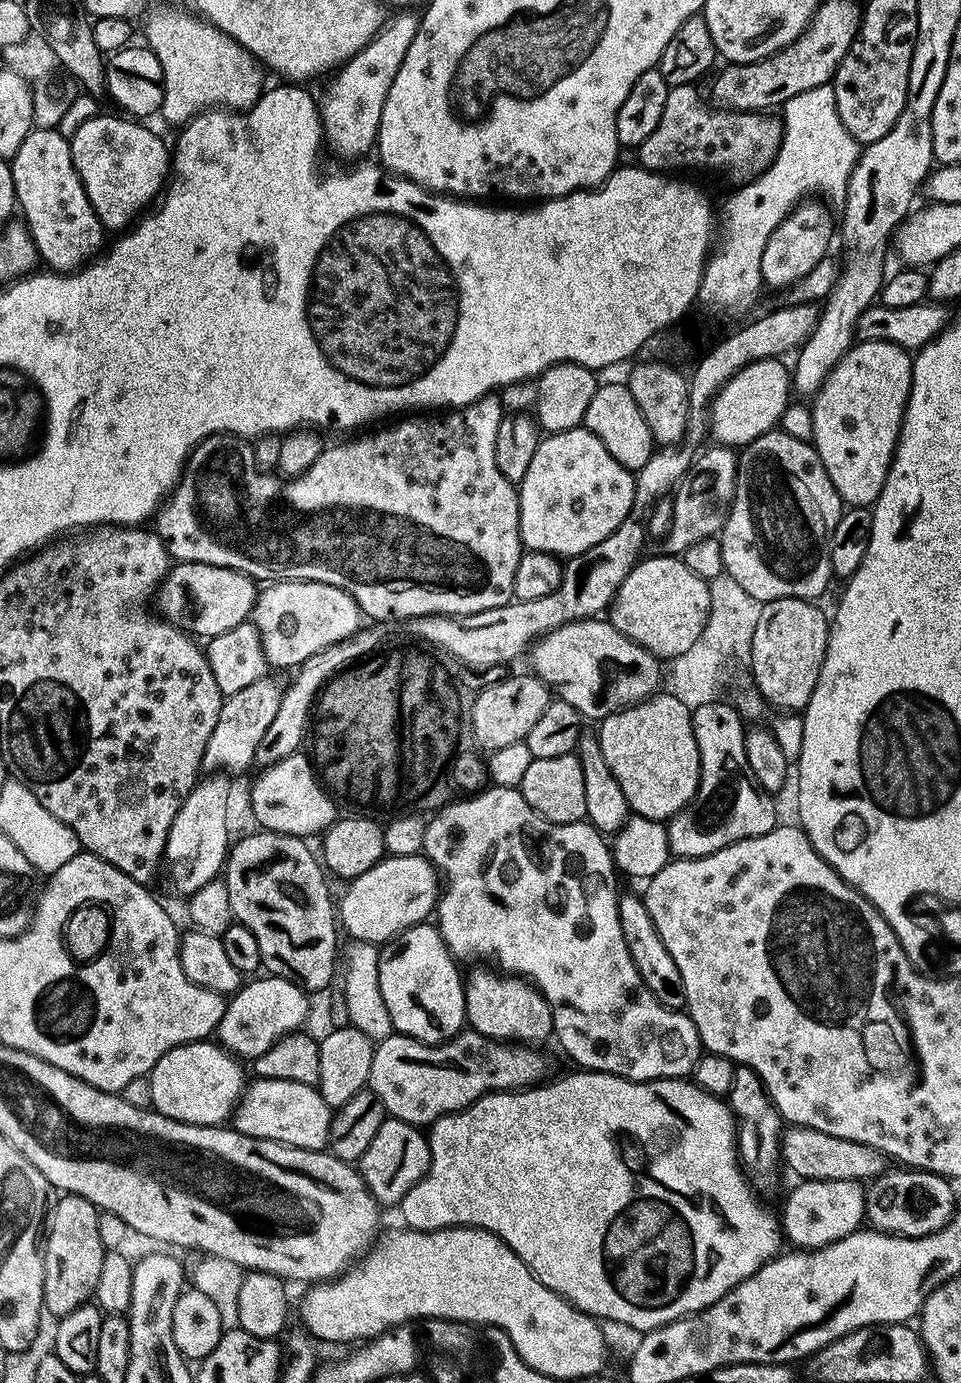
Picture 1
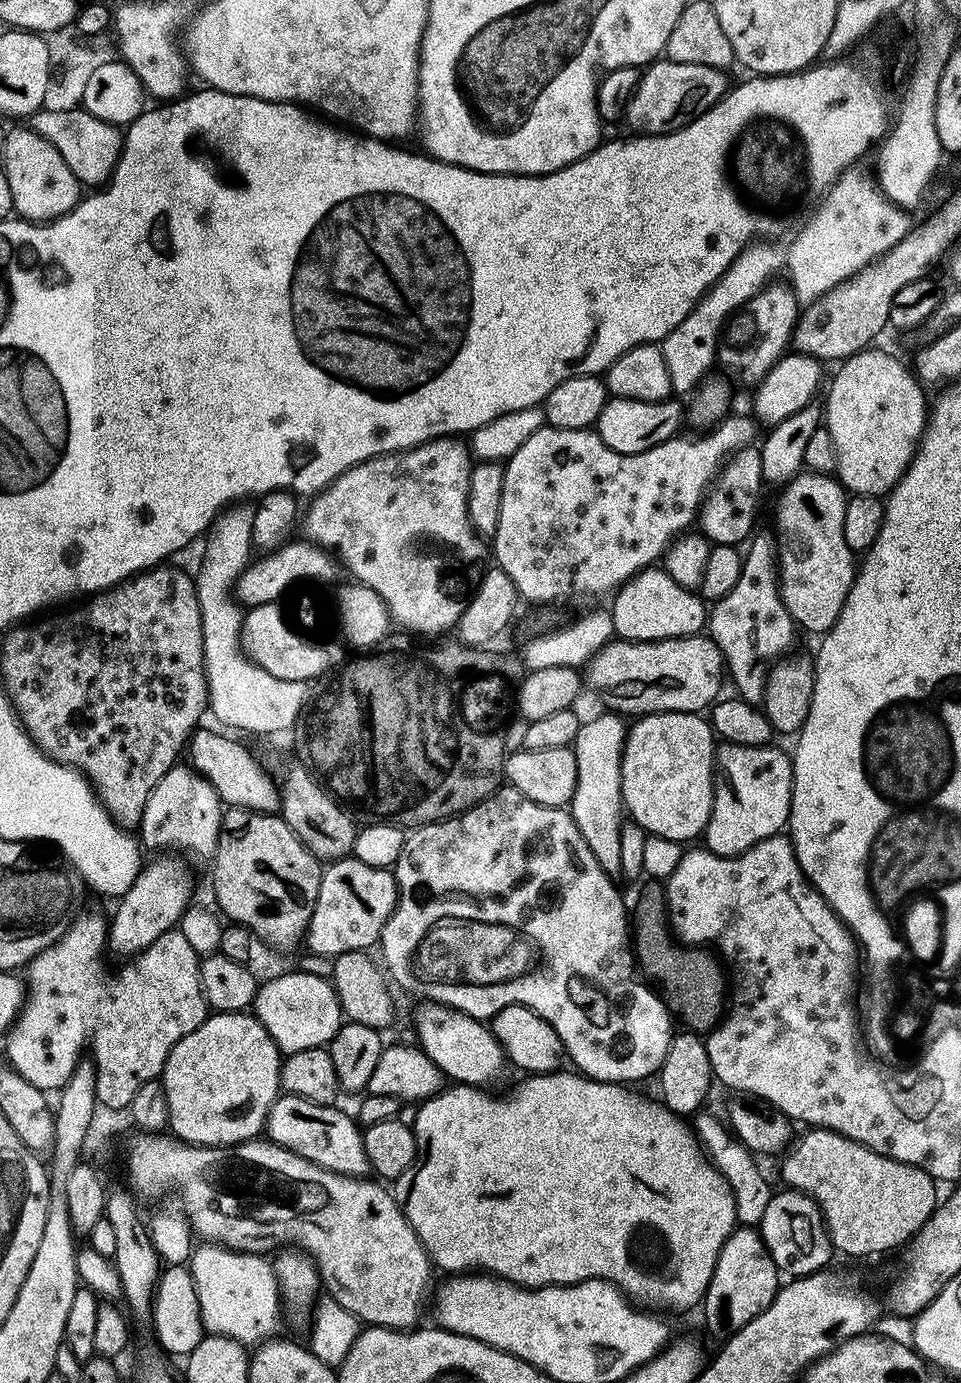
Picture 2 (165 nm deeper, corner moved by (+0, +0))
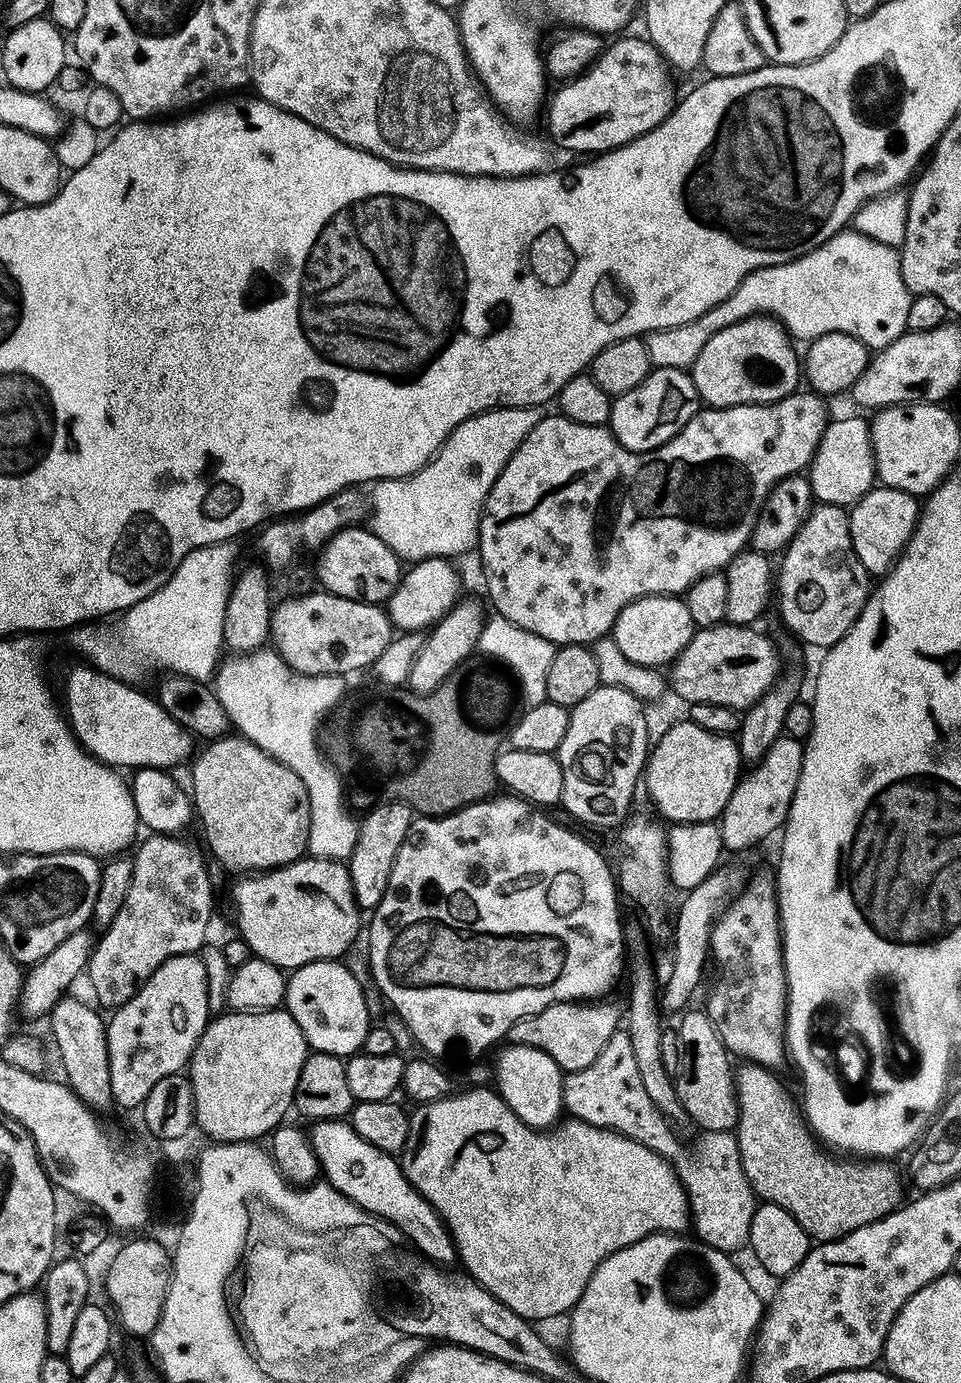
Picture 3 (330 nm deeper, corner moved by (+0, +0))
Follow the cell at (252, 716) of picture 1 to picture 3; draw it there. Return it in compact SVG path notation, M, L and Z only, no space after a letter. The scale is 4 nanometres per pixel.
M149 835L149 840L141 839L134 855L133 878L129 892L122 902L122 908L114 918L113 924L102 932L91 949L86 967L86 977L92 983L96 996L104 1004L119 1006L131 998L166 962L175 956L199 953L209 939L208 923L212 920L212 880L208 877L208 868L204 865L205 853L192 844L180 840L179 835Z

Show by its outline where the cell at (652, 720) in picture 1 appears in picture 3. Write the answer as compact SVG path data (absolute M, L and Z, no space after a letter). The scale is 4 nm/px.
M681 718L661 734L657 744L655 741L651 745L642 784L648 787L648 796L656 803L655 811L665 821L706 824L724 815L724 807L741 775L740 745L733 737L710 734L710 730L702 730L693 720Z

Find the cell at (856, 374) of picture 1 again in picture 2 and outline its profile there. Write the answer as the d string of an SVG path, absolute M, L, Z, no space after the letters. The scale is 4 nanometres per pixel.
M865 350L853 354L848 359L844 360L839 365L840 368L836 372L836 377L832 380L832 385L828 388L828 408L823 409L822 416L826 421L826 427L829 436L832 439L832 444L836 452L836 466L834 469L835 475L838 477L841 484L849 493L857 496L879 496L887 497L892 491L892 487L899 482L908 472L910 462L916 453L916 447L920 444L920 440L924 437L924 425L928 423L928 413L930 411L929 397L924 397L925 389L922 387L920 380L917 379L915 371L909 365L904 365L896 356L891 356L888 352L872 352L873 350Z

